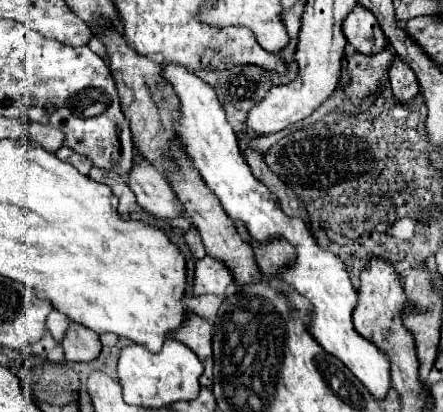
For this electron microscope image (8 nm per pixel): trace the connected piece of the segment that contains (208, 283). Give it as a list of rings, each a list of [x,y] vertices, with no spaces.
[[[204,257],[196,261],[194,267],[194,297],[214,293],[214,295],[224,295],[226,287],[232,283],[232,273],[216,259]]]

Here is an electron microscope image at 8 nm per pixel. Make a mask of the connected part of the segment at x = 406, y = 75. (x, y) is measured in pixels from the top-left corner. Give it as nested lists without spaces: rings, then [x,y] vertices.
[[[396,61],[396,63],[390,67],[388,77],[390,77],[392,93],[394,93],[394,97],[396,97],[400,103],[410,103],[410,101],[420,93],[416,75],[414,75],[412,69],[410,69],[408,65],[404,65],[402,61]]]

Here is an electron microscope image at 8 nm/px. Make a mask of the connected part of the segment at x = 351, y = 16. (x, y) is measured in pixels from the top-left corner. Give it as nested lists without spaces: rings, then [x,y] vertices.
[[[356,5],[344,19],[342,23],[344,35],[348,39],[348,43],[364,55],[374,55],[378,51],[384,49],[386,45],[386,37],[382,35],[382,29],[376,21],[376,17],[372,15],[372,11],[364,9],[362,5]]]

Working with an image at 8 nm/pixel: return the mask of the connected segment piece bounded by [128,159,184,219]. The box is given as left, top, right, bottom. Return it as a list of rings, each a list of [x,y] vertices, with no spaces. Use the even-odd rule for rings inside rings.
[[[136,161],[128,185],[134,191],[138,205],[150,215],[158,219],[184,217],[184,207],[174,197],[176,193],[168,179],[154,165],[148,165],[148,161]]]

